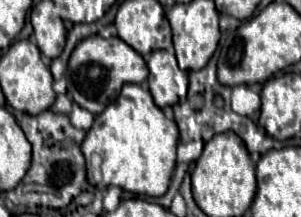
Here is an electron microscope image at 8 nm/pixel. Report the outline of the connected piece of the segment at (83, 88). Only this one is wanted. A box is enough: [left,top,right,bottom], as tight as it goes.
[68,35,148,113]

